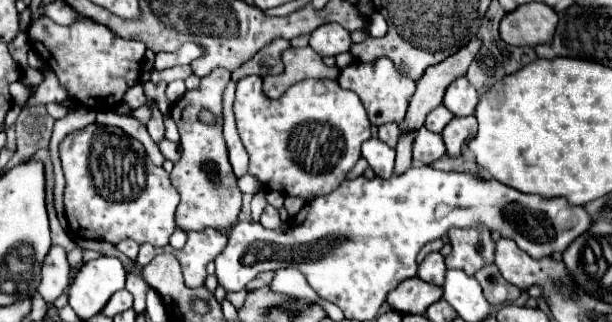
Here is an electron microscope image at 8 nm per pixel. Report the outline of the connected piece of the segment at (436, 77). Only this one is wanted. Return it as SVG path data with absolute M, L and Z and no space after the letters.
M472 39L458 53L450 55L450 59L444 59L442 63L432 65L430 69L424 71L422 79L416 83L416 93L408 105L406 119L400 125L402 131L418 131L424 125L426 115L442 103L442 97L448 85L454 79L466 75L468 65L472 63L480 47L482 43L478 43L478 39Z

